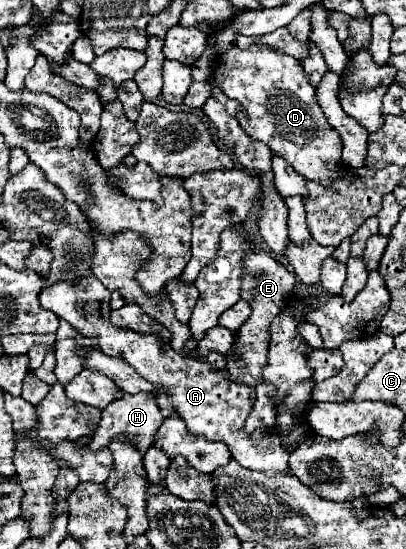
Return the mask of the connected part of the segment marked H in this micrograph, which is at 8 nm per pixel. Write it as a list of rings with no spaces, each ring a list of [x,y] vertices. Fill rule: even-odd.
[[[124,392],[118,400],[110,402],[104,410],[102,410],[102,420],[98,430],[92,434],[92,450],[100,450],[104,446],[110,444],[112,438],[130,438],[132,442],[136,442],[138,450],[142,454],[146,454],[148,446],[152,446],[152,434],[156,434],[156,430],[160,428],[162,422],[162,414],[160,408],[156,404],[156,396],[152,392],[138,392],[138,394],[128,394]]]

